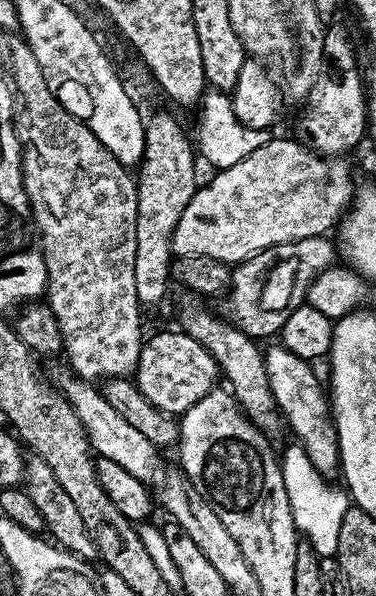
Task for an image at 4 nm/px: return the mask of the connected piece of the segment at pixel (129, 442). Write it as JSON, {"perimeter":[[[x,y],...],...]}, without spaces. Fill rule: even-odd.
{"perimeter":[[[66,368],[59,372],[56,385],[72,404],[76,416],[80,416],[80,424],[84,424],[93,453],[98,458],[116,460],[120,468],[132,472],[132,476],[136,476],[136,480],[141,482],[161,483],[164,465],[162,466],[162,458],[158,455],[161,454],[159,447],[154,446],[152,440],[148,440],[148,436],[143,436],[137,428],[132,428],[132,424],[128,424],[128,420],[124,420],[124,416],[120,416],[120,412],[112,408],[112,404],[108,404],[105,393],[97,385],[85,380],[76,380],[75,375]]]}

